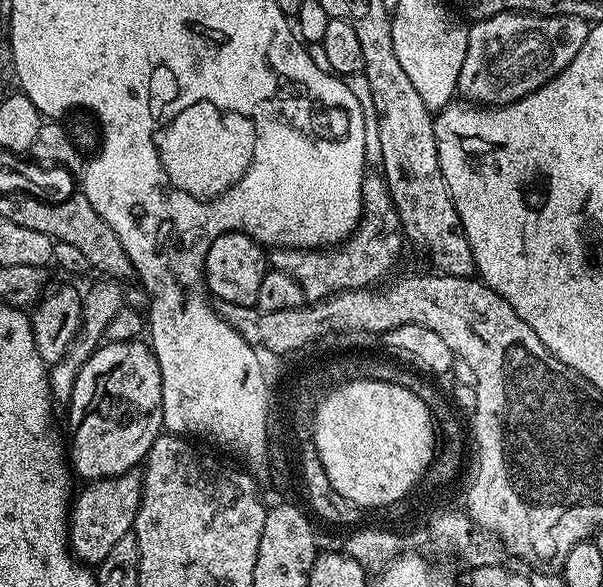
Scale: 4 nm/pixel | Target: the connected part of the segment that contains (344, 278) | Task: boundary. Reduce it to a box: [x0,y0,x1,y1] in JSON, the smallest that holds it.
[267,174,405,301]

